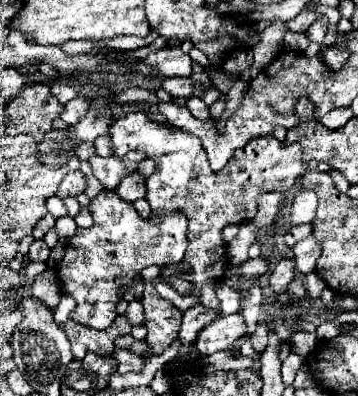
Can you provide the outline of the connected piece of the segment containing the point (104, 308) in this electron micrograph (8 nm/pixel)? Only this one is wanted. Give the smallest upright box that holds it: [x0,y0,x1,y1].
[57,190,187,330]

